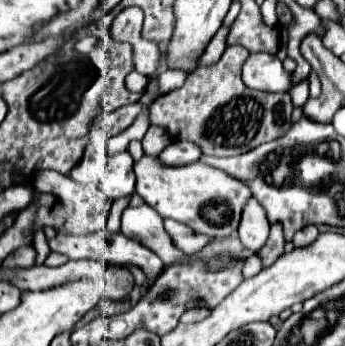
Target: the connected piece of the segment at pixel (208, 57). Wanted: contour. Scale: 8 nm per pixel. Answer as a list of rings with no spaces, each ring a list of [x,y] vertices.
[[[221,27],[215,36],[211,39],[204,53],[198,60],[198,66],[206,66],[206,64],[214,64],[218,62],[226,48],[226,38],[230,28]]]

